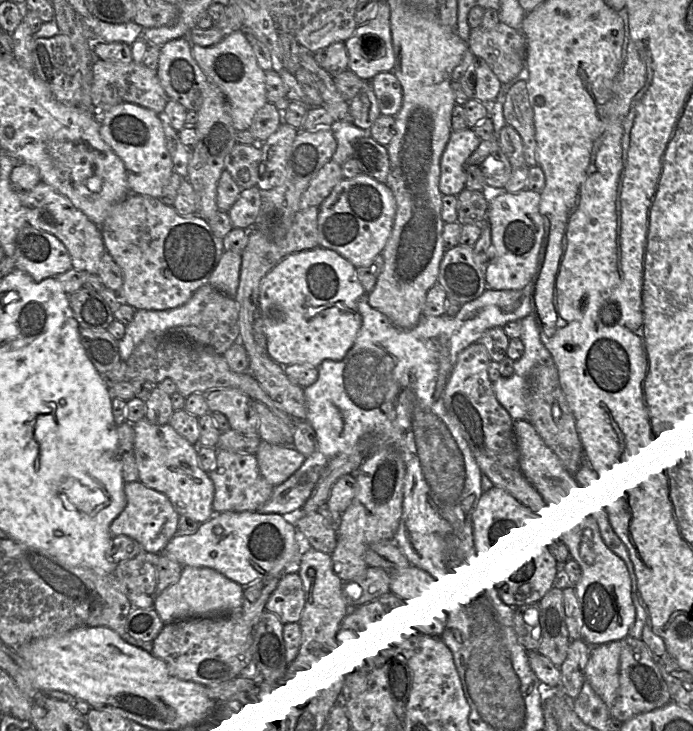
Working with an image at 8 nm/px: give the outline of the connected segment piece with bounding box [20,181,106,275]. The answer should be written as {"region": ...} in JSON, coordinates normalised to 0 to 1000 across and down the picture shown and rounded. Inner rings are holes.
{"region":[[[58,248],[48,259],[29,265],[39,305],[82,324],[97,339],[105,367],[140,376],[146,352],[153,343],[146,312],[110,285],[95,268],[63,249]]]}

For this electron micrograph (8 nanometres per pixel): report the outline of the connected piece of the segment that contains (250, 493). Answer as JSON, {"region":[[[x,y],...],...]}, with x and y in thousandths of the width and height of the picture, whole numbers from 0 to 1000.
{"region":[[[315,614],[310,640],[302,646],[309,662],[307,698],[310,703],[320,700],[369,700],[385,687],[394,668],[375,648],[368,622],[343,621]]]}

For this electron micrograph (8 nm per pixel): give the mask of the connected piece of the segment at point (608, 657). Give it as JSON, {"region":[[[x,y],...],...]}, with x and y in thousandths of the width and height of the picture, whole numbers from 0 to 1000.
{"region":[[[892,876],[851,882],[843,912],[844,930],[882,969],[893,944],[896,878]]]}

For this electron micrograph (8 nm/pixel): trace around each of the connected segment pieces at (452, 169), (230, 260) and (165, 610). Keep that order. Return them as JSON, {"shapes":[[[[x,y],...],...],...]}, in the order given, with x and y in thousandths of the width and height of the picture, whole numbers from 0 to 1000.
{"shapes":[[[[680,175],[651,181],[635,220],[633,259],[638,267],[661,267],[671,257],[671,223],[693,194]]],[[[323,343],[300,387],[310,397],[338,408],[343,399],[348,361],[349,346]]],[[[297,776],[271,778],[260,795],[224,815],[224,834],[238,855],[297,852],[345,840],[352,826],[352,803],[320,784]]]]}

